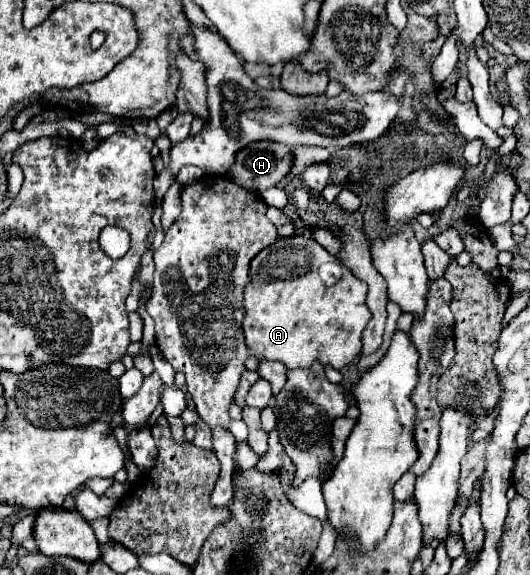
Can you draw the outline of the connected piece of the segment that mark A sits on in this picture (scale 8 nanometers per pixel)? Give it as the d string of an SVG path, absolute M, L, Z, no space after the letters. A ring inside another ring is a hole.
M265 247L253 257L249 265L251 281L243 299L243 331L253 357L283 361L289 369L311 367L313 361L341 369L359 355L361 333L371 319L365 307L367 283L345 267L341 281L327 287L317 273L319 265L327 261L335 261L335 257L323 247ZM297 253L301 253L301 259L293 259Z

